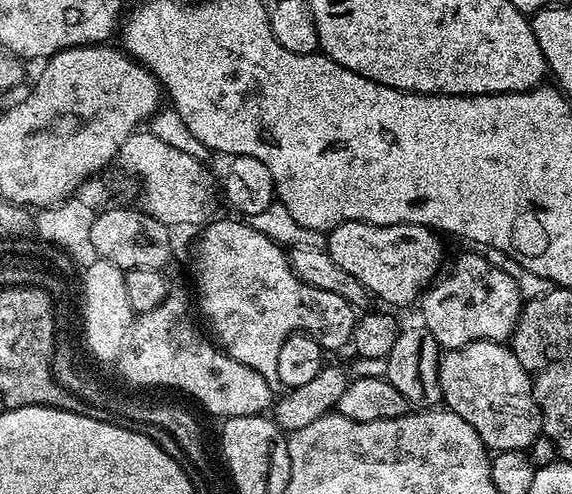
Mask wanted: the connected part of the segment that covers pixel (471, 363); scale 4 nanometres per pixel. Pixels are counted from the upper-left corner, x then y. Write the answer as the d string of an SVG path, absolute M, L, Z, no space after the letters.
M478 340L444 351L439 358L442 403L477 430L481 442L492 453L530 449L543 431L543 415L535 401L531 375L517 362L517 354L506 343Z

